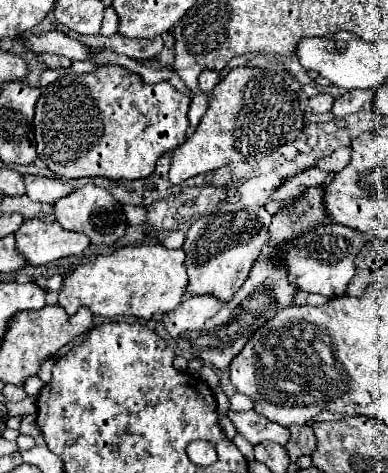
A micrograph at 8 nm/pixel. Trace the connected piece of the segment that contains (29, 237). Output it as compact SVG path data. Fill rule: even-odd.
M26 219L16 233L16 247L30 265L46 265L62 257L80 255L90 245L90 239L82 233L68 231L60 223L44 223Z

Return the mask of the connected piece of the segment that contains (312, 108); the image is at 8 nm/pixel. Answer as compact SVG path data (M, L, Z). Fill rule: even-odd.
M318 93L316 97L308 99L306 111L310 113L328 113L332 109L334 97L328 93Z

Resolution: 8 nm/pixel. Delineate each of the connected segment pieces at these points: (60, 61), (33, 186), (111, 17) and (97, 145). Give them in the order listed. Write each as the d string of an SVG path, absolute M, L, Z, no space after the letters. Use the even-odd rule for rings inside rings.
M42 53L40 59L42 59L50 69L64 69L64 67L70 67L70 59L64 59L64 57L58 57L58 55Z
M28 175L24 183L26 183L26 195L32 201L42 201L42 203L56 203L58 199L62 199L74 191L74 187L70 183L64 183L64 181L52 179L52 177Z
M108 7L106 13L104 13L104 21L102 21L100 35L104 35L104 37L112 37L116 31L118 31L118 15L114 13L112 7Z
M100 67L94 73L64 75L42 89L36 105L34 135L38 157L60 177L108 177L108 179L142 179L154 171L156 159L182 145L186 140L190 97L176 91L168 81L146 85L138 75L122 67Z

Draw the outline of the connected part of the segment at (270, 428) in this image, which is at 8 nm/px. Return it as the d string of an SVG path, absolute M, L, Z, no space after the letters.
M230 411L228 417L232 419L234 427L238 429L240 435L244 435L252 445L262 443L262 441L276 441L280 445L286 445L290 431L282 425L276 425L272 421L268 421L264 415L252 411L240 413L240 411Z

